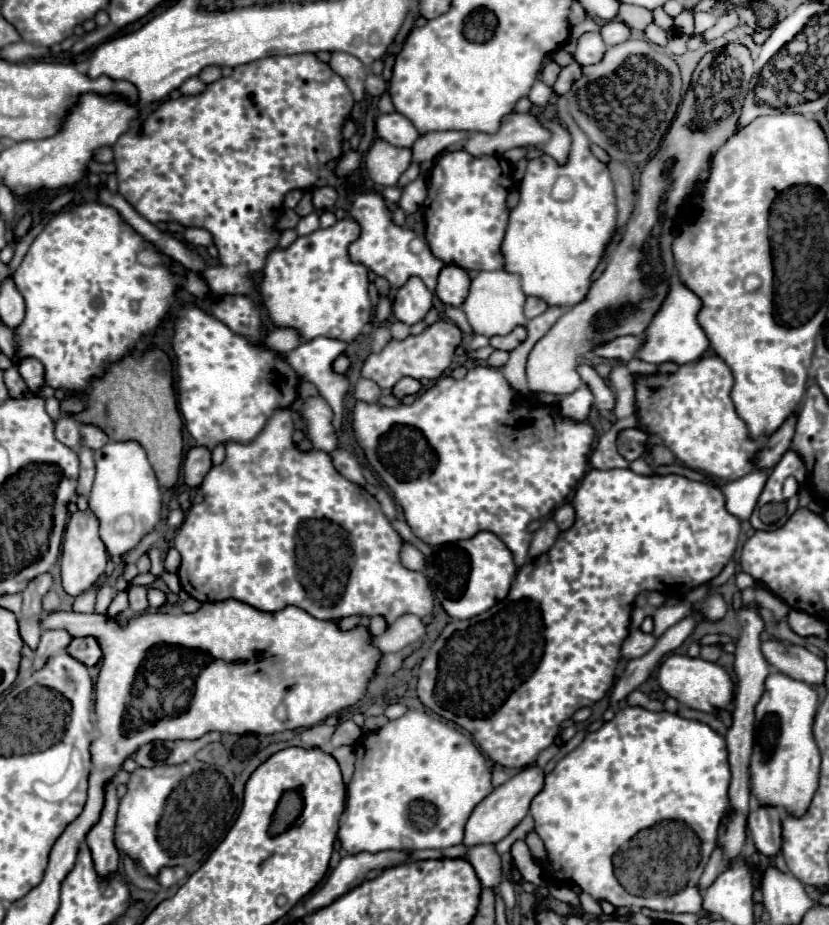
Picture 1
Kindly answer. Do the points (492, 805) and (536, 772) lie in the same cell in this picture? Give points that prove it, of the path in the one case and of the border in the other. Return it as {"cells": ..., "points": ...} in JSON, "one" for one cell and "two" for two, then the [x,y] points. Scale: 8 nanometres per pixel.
{"cells":"one","points":[[491,801]]}

